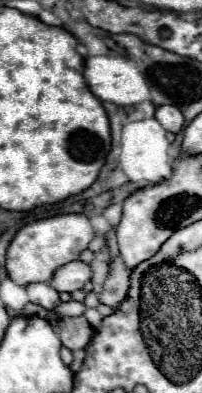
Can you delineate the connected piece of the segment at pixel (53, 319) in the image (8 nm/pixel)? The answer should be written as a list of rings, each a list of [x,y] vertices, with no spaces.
[[[29,283],[27,285],[27,295],[29,295],[31,303],[37,303],[51,313],[47,321],[53,325],[53,329],[59,329],[61,327],[61,317],[57,315],[57,307],[61,305],[59,293],[47,283]]]

